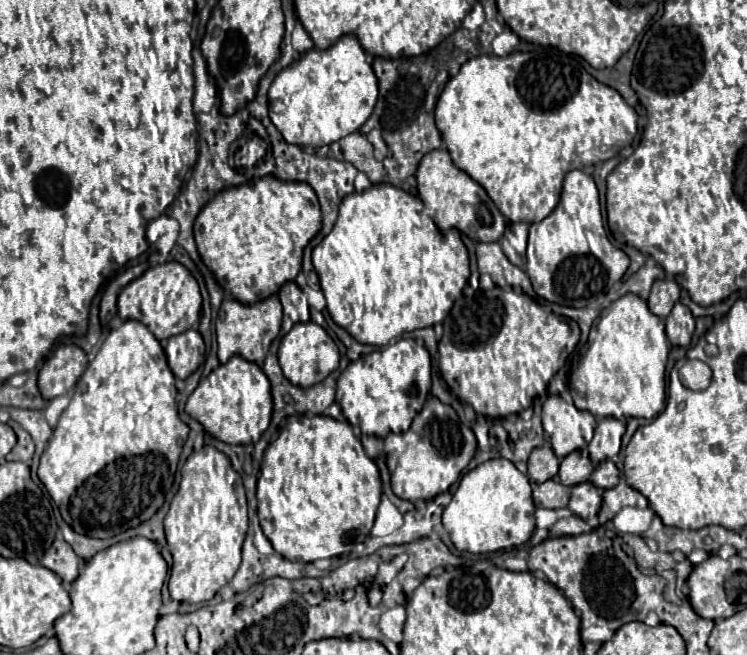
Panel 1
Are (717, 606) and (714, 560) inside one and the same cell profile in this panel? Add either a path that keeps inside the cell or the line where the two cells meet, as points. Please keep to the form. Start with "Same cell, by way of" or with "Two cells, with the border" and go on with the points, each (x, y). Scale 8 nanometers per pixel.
Same cell, by way of (715, 602)

